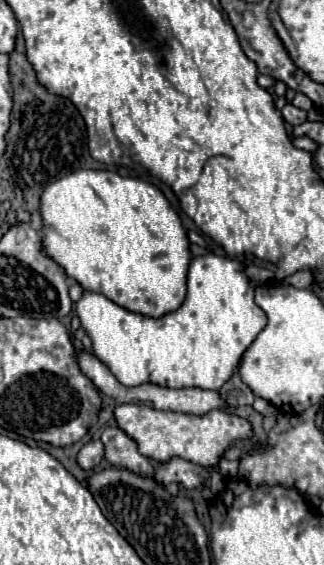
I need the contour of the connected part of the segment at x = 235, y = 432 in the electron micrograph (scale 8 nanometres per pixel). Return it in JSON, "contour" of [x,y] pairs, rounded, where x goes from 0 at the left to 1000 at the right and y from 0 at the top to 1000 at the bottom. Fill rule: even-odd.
{"contour":[[[367,717],[355,724],[361,752],[423,781],[435,805],[478,812],[491,819],[515,819],[534,809],[559,809],[602,823],[670,827],[688,802],[725,781],[775,777],[781,756],[762,742],[744,742],[725,731],[701,727],[645,727],[639,735],[571,735],[540,727],[491,727],[448,717]]]}

